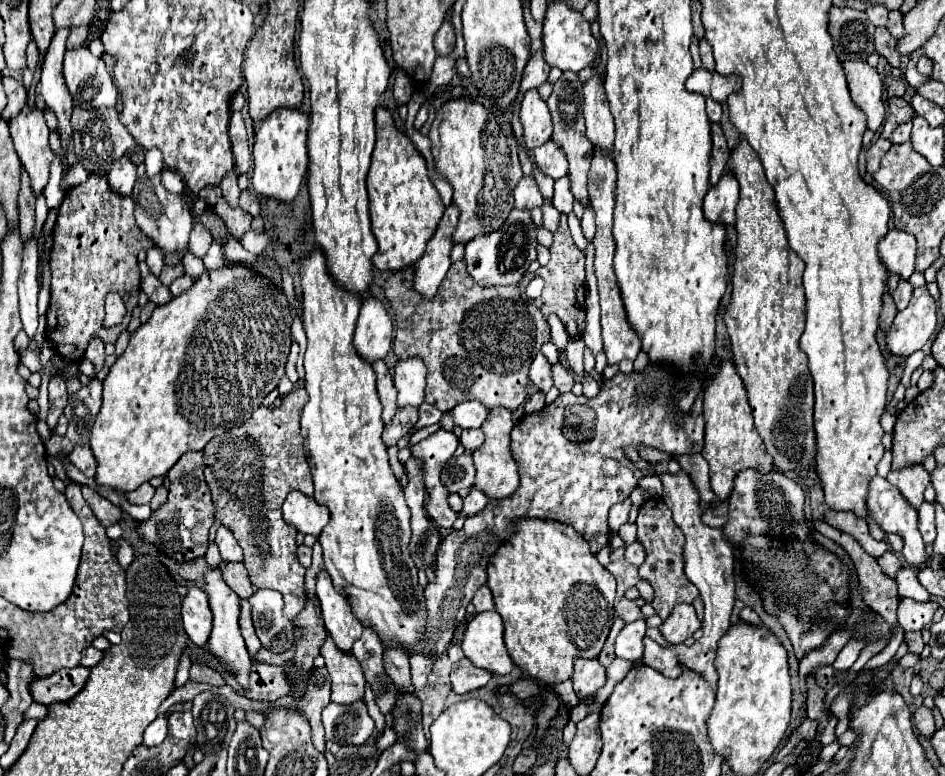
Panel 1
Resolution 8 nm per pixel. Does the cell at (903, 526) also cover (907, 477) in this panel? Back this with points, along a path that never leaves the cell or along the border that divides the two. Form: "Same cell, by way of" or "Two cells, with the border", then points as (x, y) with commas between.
Two cells, with the border (887, 479), (890, 484), (893, 484), (900, 490), (906, 502), (917, 509)

